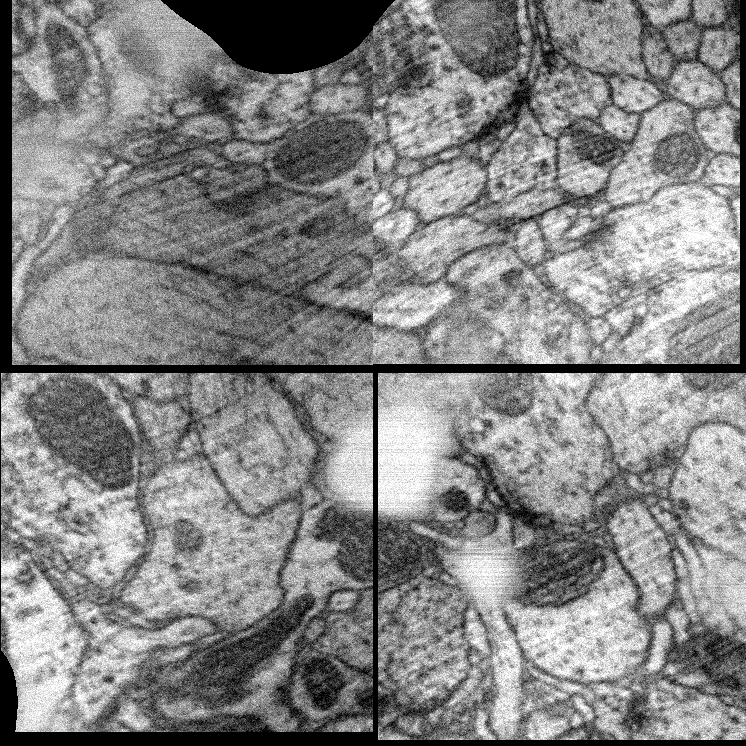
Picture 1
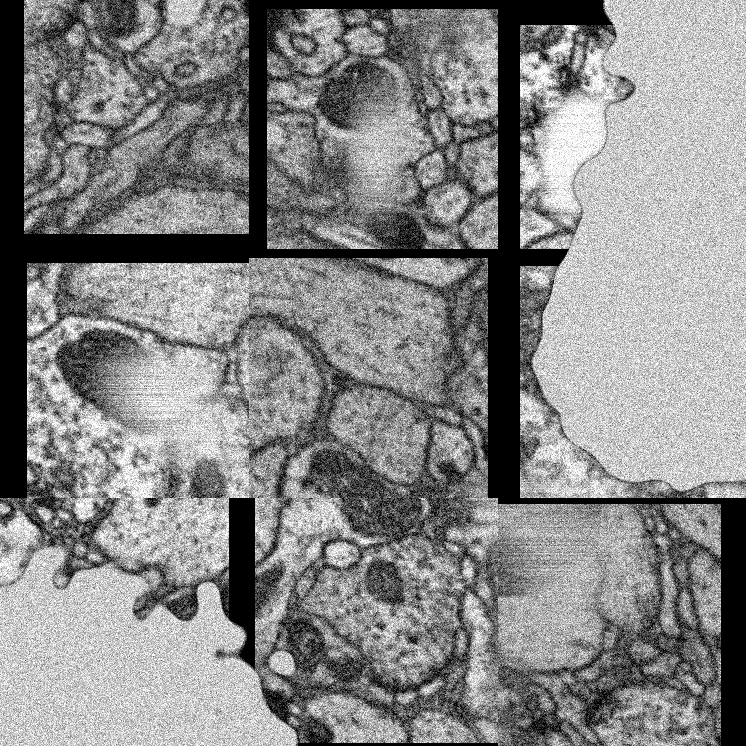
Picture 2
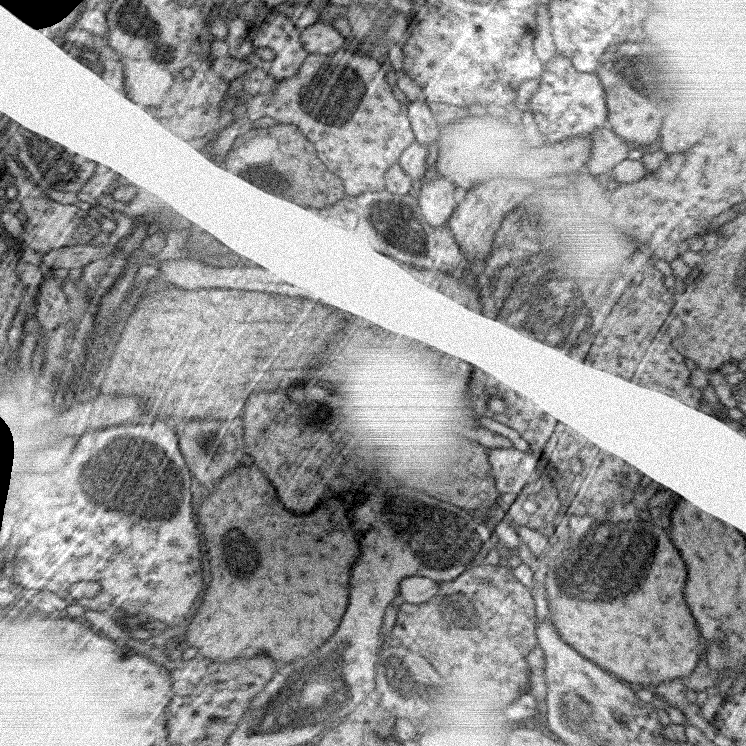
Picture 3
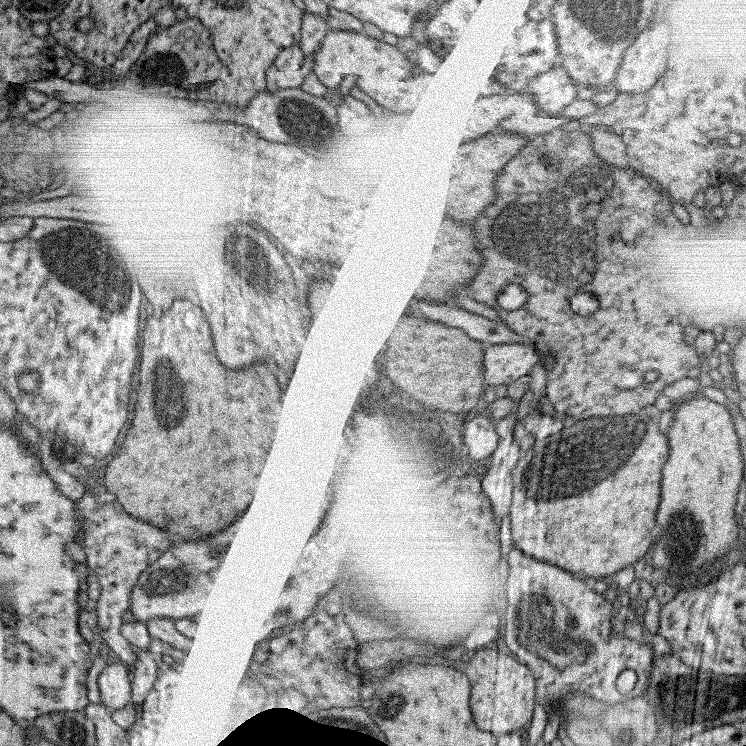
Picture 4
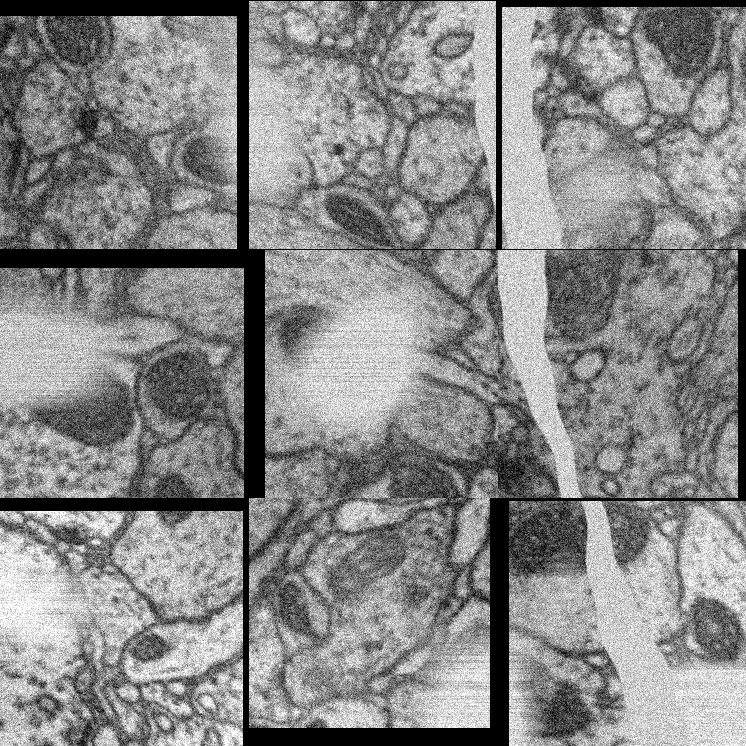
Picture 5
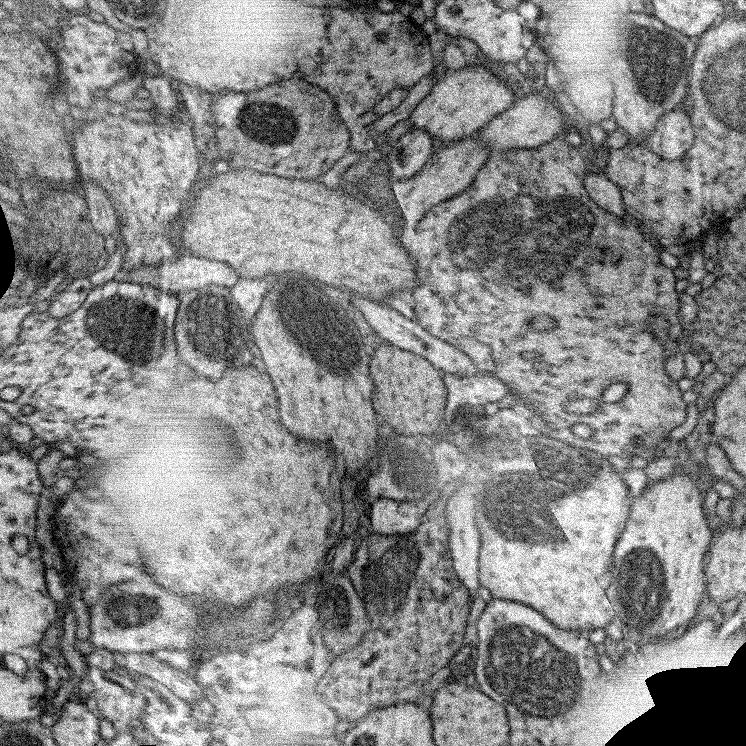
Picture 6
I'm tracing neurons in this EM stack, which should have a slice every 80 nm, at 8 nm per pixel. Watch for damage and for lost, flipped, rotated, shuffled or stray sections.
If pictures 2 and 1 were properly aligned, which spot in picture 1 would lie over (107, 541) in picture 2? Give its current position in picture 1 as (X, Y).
(130, 601)

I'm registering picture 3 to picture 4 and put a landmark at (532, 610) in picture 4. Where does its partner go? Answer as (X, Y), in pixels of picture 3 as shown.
(573, 701)

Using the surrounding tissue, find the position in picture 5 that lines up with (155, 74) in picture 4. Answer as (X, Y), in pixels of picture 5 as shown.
(210, 158)

